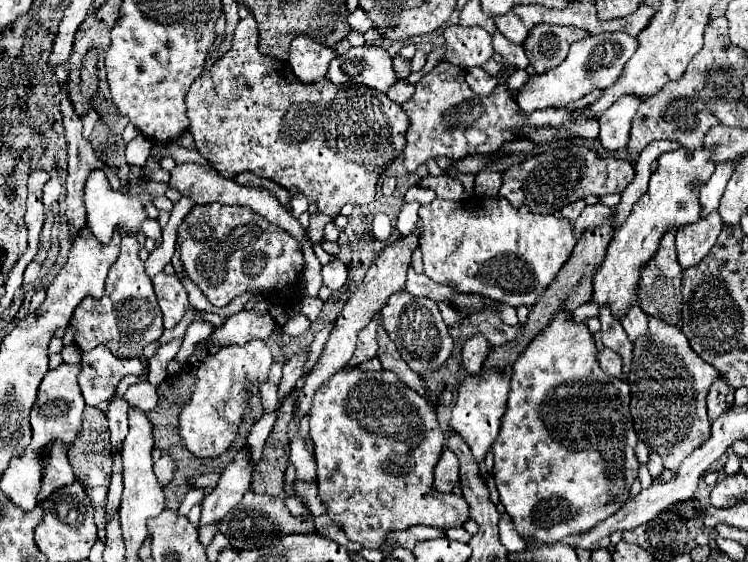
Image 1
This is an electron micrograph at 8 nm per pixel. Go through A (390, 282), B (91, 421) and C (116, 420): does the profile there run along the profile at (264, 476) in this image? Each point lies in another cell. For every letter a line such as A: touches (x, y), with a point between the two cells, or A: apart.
A: touches (294, 414)
B: apart
C: apart

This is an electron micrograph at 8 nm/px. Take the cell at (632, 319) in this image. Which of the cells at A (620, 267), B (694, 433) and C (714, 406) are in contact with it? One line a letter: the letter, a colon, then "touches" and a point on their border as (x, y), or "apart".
A: touches (628, 310)
B: touches (645, 332)
C: apart

